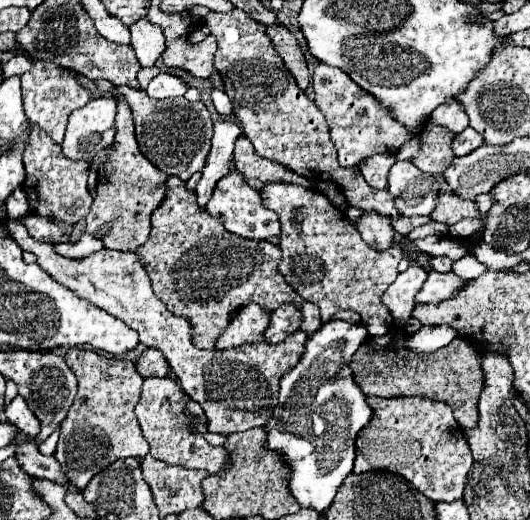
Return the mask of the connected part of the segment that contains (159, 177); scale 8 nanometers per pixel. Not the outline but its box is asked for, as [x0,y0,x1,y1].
[86,100,168,252]

